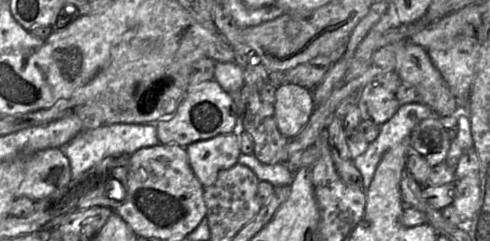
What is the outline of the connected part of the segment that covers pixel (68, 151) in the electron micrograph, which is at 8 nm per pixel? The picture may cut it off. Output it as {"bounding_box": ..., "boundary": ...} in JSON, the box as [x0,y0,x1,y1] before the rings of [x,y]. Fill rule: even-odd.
{"bounding_box":[60,123,158,179],"boundary":[[[116,123],[85,129],[60,149],[68,158],[71,176],[72,179],[75,179],[107,157],[132,154],[140,148],[152,147],[158,144],[157,130],[154,125]]]}

